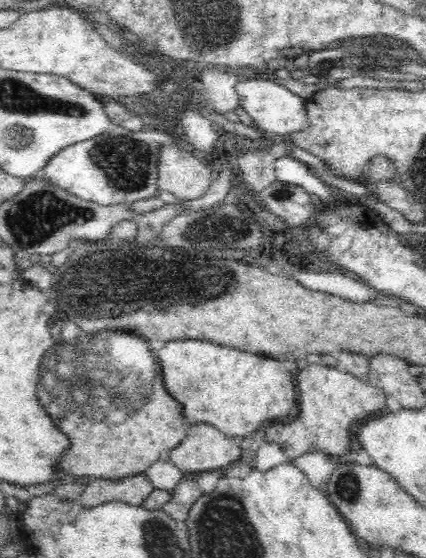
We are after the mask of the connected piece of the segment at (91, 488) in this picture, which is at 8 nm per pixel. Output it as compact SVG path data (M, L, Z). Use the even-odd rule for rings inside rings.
M144 473L119 480L89 478L89 482L80 494L78 501L84 508L93 508L93 506L111 501L126 502L137 506L145 502L153 488L151 481Z

